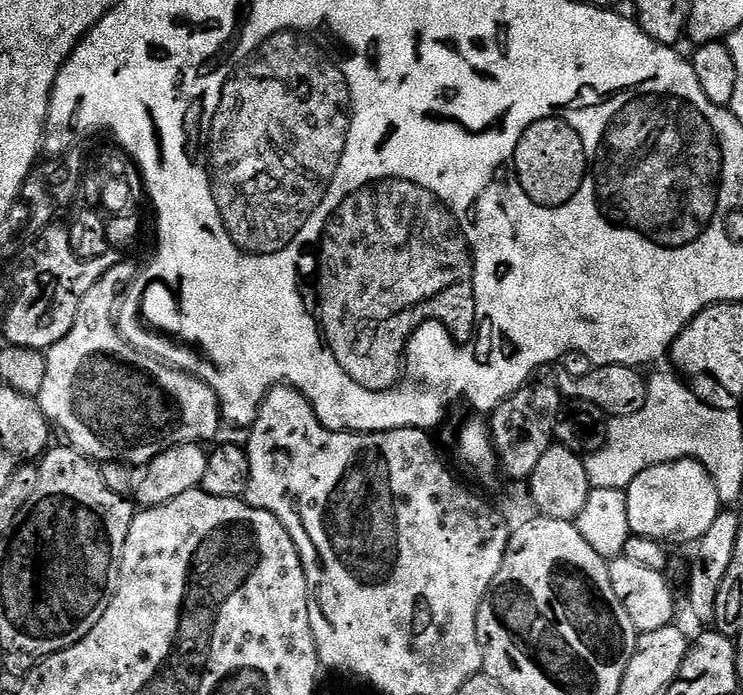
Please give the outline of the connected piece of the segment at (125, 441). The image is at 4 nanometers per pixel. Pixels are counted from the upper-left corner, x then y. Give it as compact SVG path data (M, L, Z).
M95 291L86 294L86 298L82 298L82 306L78 306L78 318L74 318L74 326L70 330L70 334L66 334L66 338L62 338L62 342L58 342L53 348L47 349L46 352L46 382L42 382L38 403L49 421L55 427L57 424L68 435L67 443L71 447L77 448L83 456L88 457L90 460L97 462L112 459L125 460L128 464L143 466L158 454L162 454L179 444L199 444L214 439L220 432L220 424L222 425L220 399L214 394L214 390L210 390L210 386L206 382L199 380L197 376L192 376L188 372L181 372L178 368L171 368L163 360L146 354L128 342L120 333L120 329L116 327L113 309L111 307L109 309L96 308L97 298Z

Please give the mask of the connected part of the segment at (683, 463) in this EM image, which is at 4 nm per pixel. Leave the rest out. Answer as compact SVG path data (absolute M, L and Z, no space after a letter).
M675 460L662 466L650 466L634 478L634 482L627 488L629 506L629 530L631 535L645 536L651 540L669 542L668 540L692 540L699 542L702 534L710 530L714 518L722 511L718 498L718 490L710 478L708 471L696 460Z

